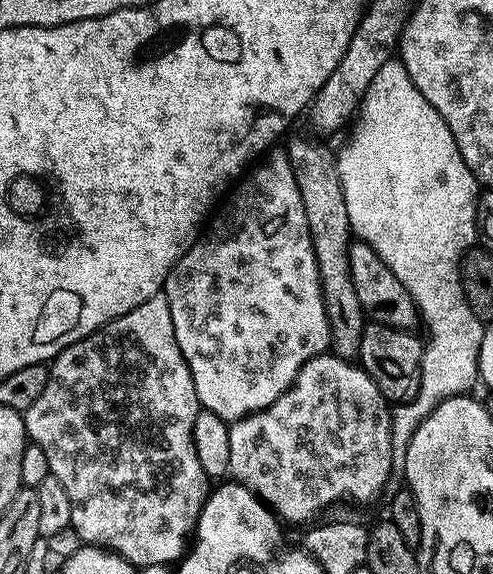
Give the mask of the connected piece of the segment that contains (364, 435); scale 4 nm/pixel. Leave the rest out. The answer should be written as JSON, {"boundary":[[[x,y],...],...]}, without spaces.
{"boundary":[[[325,351],[317,353],[296,372],[296,380],[292,386],[280,396],[274,403],[270,403],[268,409],[259,409],[256,413],[250,413],[243,417],[237,417],[228,426],[230,431],[230,467],[229,474],[239,484],[245,485],[251,493],[255,493],[281,522],[293,521],[300,525],[311,517],[316,517],[327,505],[332,505],[342,497],[351,497],[354,501],[372,501],[379,495],[384,483],[388,479],[388,471],[394,467],[392,460],[392,409],[389,402],[378,391],[374,379],[359,364],[351,360],[333,355]]]}

